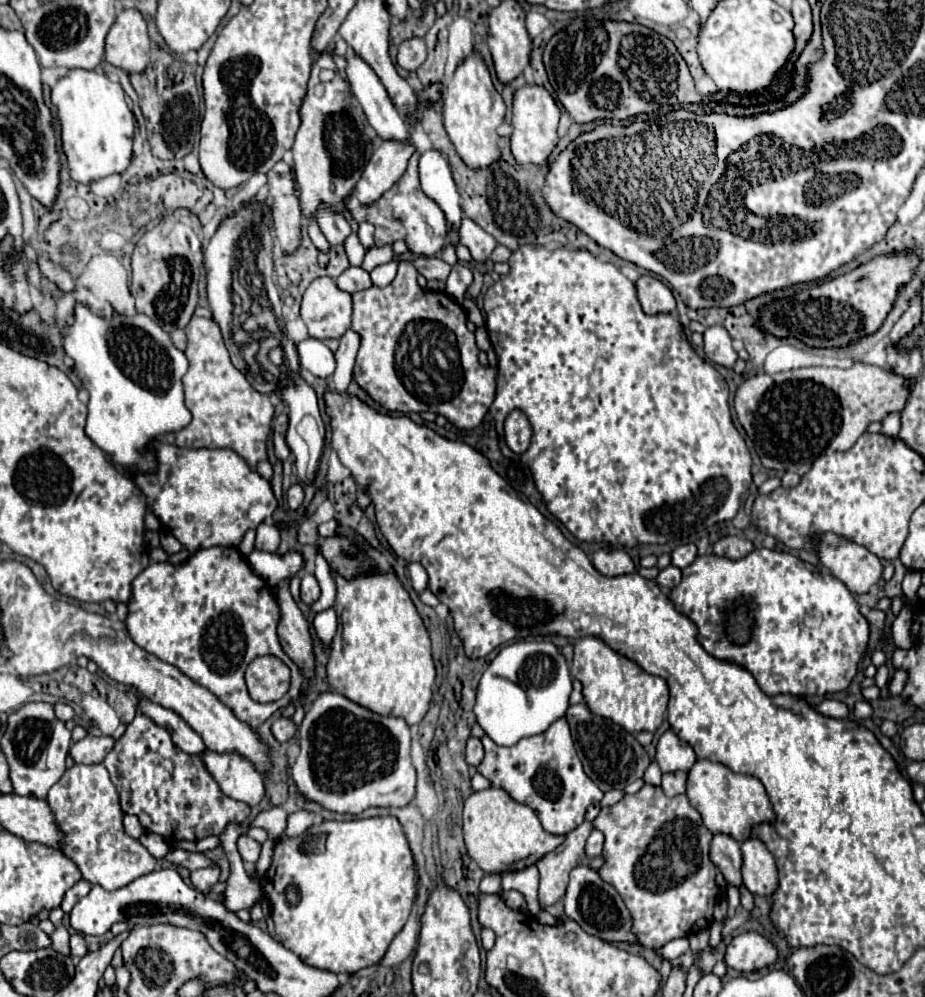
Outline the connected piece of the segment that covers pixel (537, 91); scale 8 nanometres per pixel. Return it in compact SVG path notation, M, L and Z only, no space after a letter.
M525 85L513 91L513 135L511 151L519 163L537 163L547 165L551 151L557 145L557 123L559 107L551 93L541 85Z

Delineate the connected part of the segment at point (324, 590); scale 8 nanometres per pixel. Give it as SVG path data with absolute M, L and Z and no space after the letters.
M317 553L317 557L315 557L315 579L319 581L321 597L311 605L311 611L319 613L335 603L335 581L331 575L331 567L321 553Z

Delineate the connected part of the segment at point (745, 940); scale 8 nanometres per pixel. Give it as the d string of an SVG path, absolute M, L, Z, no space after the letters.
M757 931L741 933L725 949L725 963L741 973L759 971L773 965L777 959L777 949Z

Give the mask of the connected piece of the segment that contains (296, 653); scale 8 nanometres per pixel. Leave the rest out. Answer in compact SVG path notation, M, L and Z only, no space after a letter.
M281 583L271 589L275 601L279 603L279 623L277 623L277 635L283 643L283 649L299 667L303 667L303 675L311 677L313 675L313 641L309 635L309 625L299 611L297 603L293 601L289 593L289 583Z

